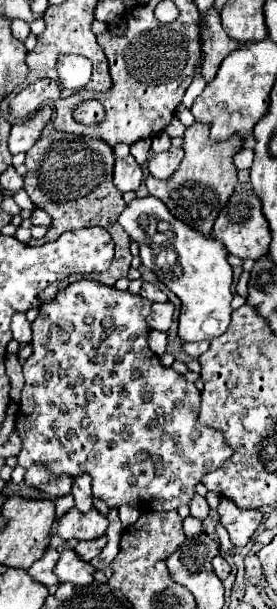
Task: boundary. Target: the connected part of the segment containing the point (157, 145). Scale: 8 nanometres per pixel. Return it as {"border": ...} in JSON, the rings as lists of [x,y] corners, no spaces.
{"border":[[[159,132],[155,138],[153,138],[153,152],[165,152],[171,148],[171,138],[165,134],[165,132]]]}

